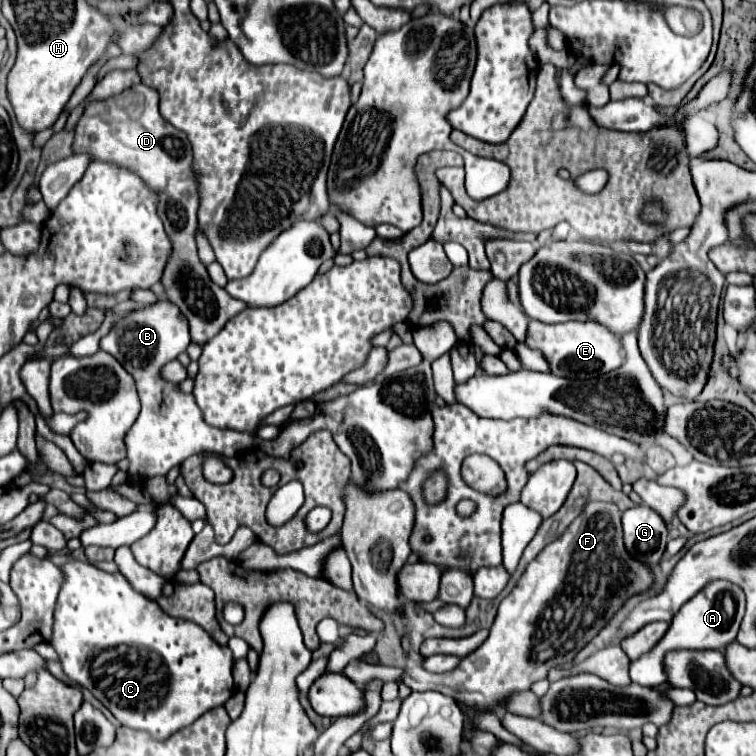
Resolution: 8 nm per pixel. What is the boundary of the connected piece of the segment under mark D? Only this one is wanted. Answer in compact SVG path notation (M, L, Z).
M136 84L120 94L106 100L90 100L76 124L74 132L74 154L90 154L92 160L118 164L138 174L144 184L158 196L158 216L164 222L166 234L172 240L174 252L162 276L166 296L174 302L190 322L192 342L204 346L212 340L224 324L246 308L244 302L234 300L216 286L206 266L198 260L196 252L196 210L198 210L198 188L192 174L192 146L188 136L166 122L158 112L158 92L150 86Z

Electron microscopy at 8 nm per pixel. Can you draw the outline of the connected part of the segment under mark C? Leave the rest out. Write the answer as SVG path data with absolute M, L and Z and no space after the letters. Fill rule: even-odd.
M80 560L68 562L62 566L62 572L66 582L58 594L50 644L56 648L68 678L88 688L122 726L146 730L154 738L166 740L174 732L190 726L210 708L224 706L234 694L232 652L228 646L220 646L212 640L202 626L168 616L154 600L136 592L120 572L108 574Z

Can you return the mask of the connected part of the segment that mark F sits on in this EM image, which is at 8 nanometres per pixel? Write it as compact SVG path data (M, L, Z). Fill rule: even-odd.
M590 502L582 516L554 542L550 542L536 560L532 560L518 580L516 588L500 602L496 620L490 628L486 642L472 654L460 660L452 672L432 674L420 666L408 668L402 682L412 690L438 690L448 694L470 708L494 708L516 690L528 690L534 682L546 678L546 672L560 664L570 664L574 656L608 624L608 620L624 606L630 596L648 592L654 586L652 566L632 560L622 540L620 518L622 512L616 504Z

